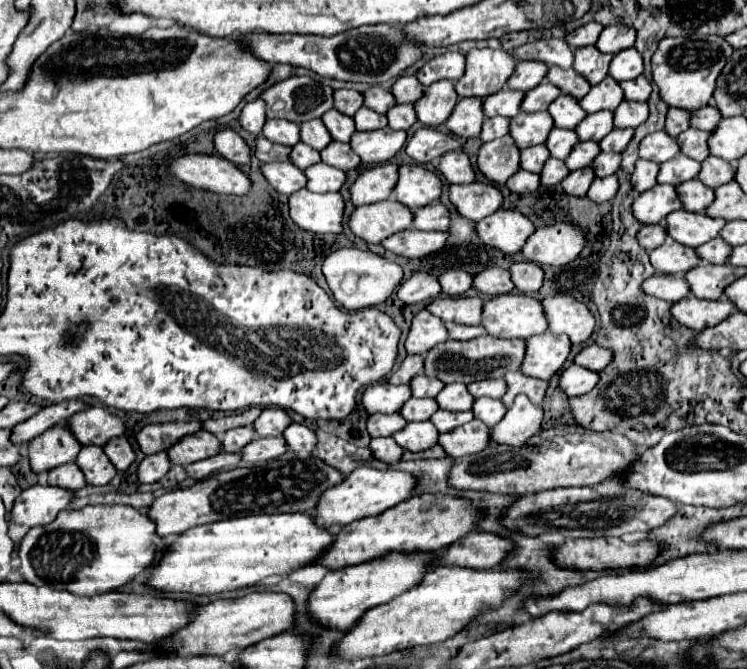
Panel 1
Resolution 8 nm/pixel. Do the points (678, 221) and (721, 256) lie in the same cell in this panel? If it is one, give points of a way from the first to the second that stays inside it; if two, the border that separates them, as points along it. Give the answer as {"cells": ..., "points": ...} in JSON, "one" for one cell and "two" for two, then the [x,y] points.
{"cells":"two","points":[[696,248],[720,236]]}

